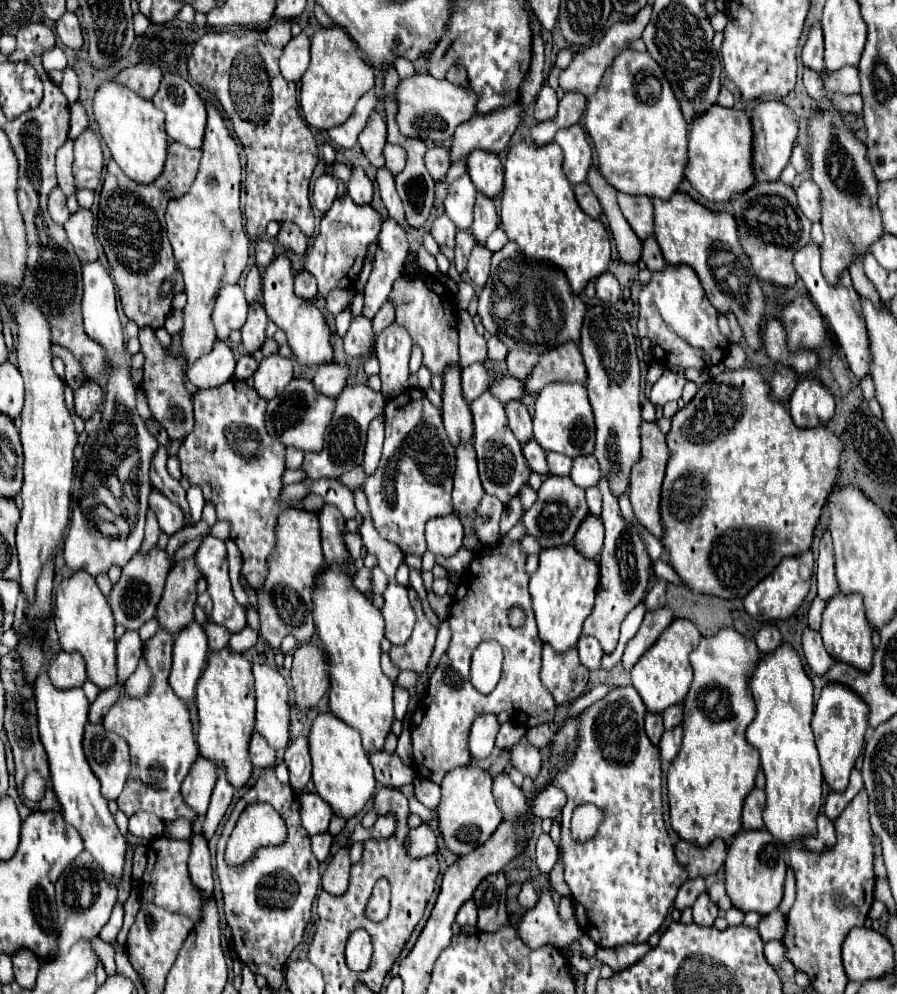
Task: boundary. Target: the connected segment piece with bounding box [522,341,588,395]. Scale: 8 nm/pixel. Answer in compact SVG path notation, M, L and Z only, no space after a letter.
M568 341L552 351L540 355L532 373L524 377L524 391L528 395L538 395L546 383L552 381L576 381L584 383L588 379L580 349L576 343Z

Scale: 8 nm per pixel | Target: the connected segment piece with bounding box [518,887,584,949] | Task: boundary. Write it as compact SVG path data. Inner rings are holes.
M540 887L540 901L532 911L524 913L518 933L530 949L538 949L546 943L570 947L574 941L582 937L584 931L576 919L560 919L556 903L552 899L552 889Z

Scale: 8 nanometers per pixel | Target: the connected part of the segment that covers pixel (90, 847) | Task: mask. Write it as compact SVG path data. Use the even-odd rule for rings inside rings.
M42 671L34 681L34 695L36 695L36 715L38 715L38 729L40 741L46 749L48 763L50 763L50 779L54 783L54 793L62 805L64 819L76 827L82 835L84 849L100 863L106 879L112 879L116 885L122 877L126 845L124 837L120 835L114 815L108 811L108 801L100 795L100 783L96 775L92 775L84 751L82 751L82 733L84 723L88 721L88 699L82 687L74 689L58 689L52 685L46 671Z

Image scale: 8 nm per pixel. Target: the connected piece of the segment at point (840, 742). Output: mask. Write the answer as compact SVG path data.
M824 687L816 707L814 707L814 719L812 719L812 731L816 737L820 763L824 781L830 785L832 791L842 793L848 787L850 771L864 747L864 735L866 735L868 723L864 723L864 703L852 695L852 691L844 691L844 687Z

